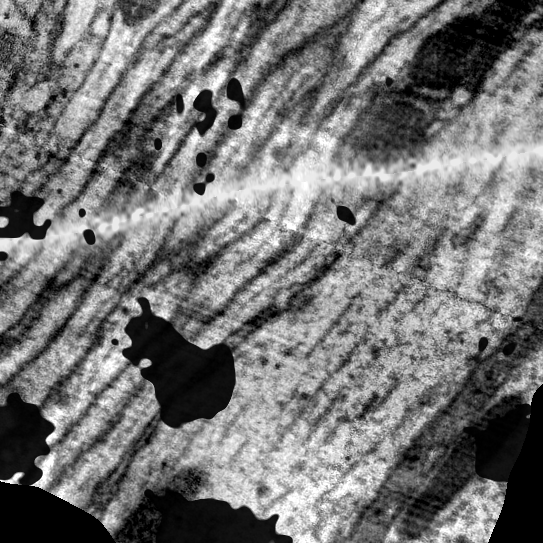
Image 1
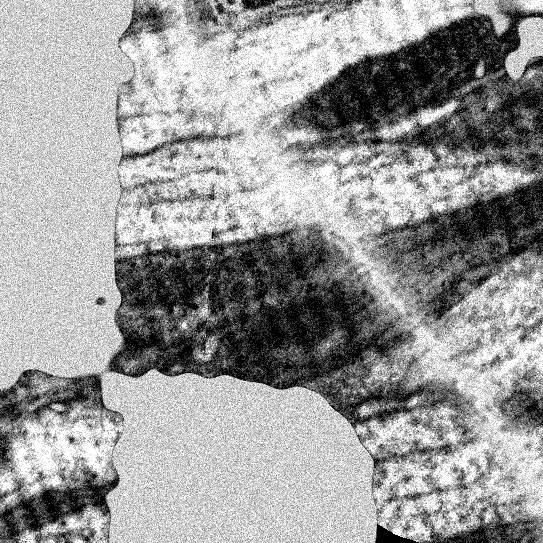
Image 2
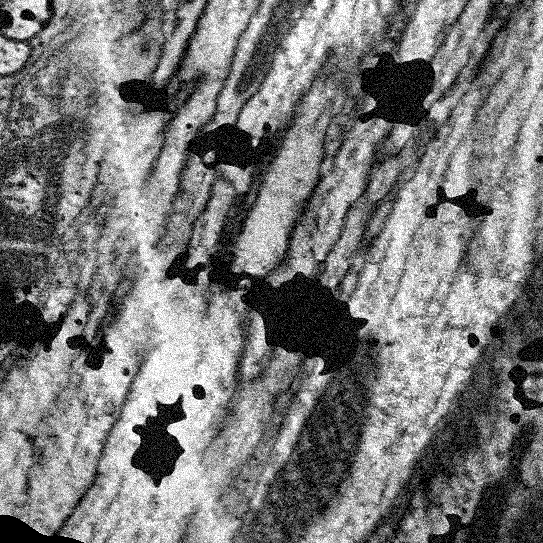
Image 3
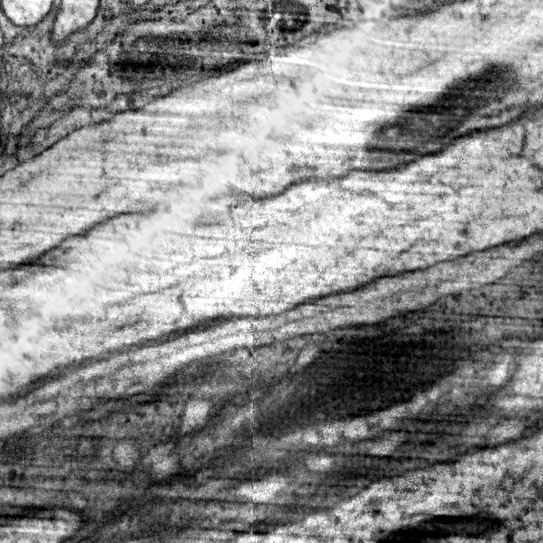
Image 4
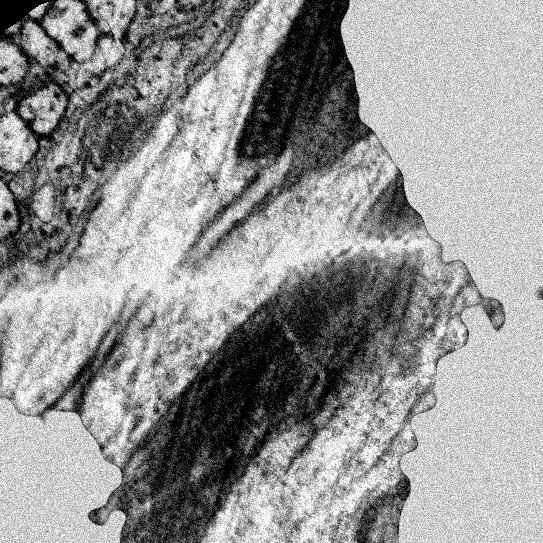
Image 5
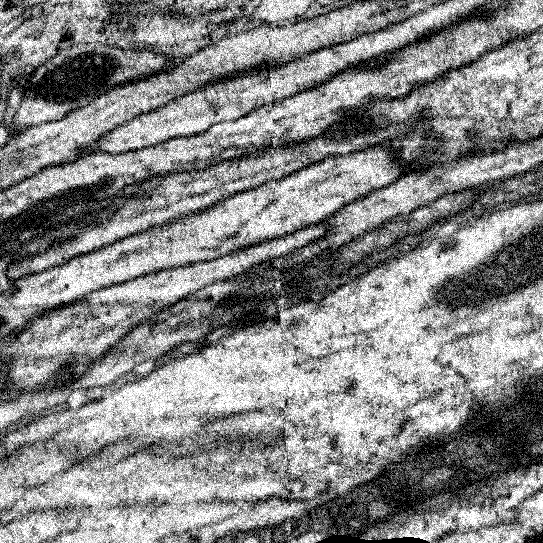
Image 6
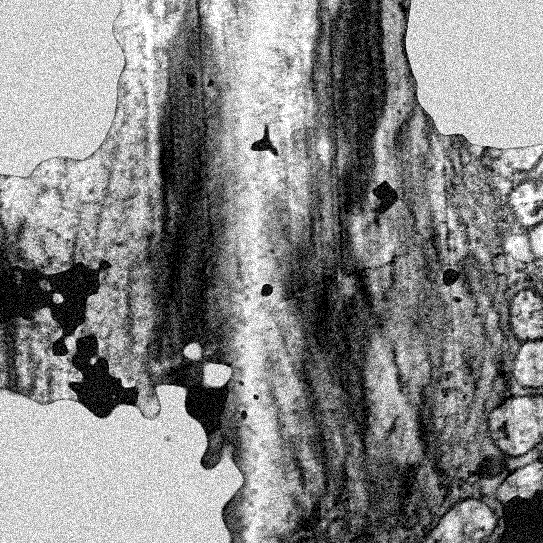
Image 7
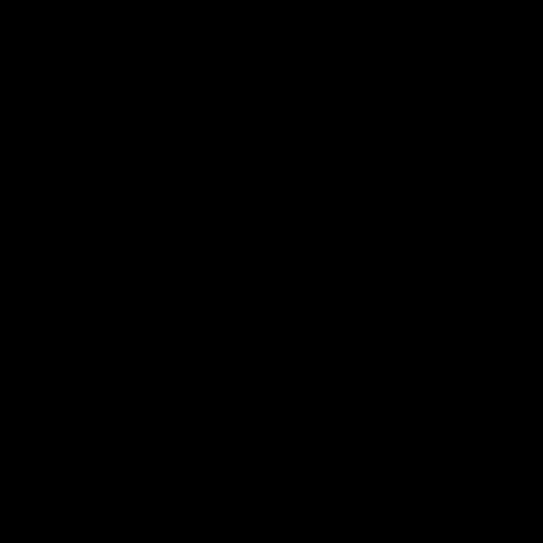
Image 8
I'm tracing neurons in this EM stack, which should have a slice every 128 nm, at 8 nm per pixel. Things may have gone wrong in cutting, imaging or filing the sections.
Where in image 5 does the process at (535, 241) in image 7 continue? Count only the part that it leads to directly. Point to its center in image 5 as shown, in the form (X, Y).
(67, 20)

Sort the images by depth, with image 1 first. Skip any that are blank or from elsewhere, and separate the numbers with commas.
1, 6, 3, 4, 2, 5, 7

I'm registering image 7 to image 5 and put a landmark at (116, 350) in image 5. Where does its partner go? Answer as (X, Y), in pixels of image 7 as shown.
(331, 450)

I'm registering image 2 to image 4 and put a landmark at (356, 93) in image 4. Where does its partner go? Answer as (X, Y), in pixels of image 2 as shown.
(340, 51)

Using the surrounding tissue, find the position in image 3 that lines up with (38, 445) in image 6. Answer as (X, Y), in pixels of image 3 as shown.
(512, 31)

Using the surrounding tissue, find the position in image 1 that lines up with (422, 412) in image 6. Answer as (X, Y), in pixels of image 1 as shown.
(383, 414)

